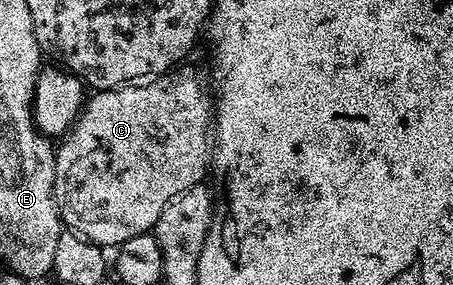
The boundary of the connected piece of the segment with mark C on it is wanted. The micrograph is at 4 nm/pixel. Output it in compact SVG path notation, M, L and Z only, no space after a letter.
M180 70L178 73L168 73L152 77L142 85L124 85L113 91L95 91L84 102L83 110L71 124L70 131L58 140L55 147L55 203L59 207L59 217L66 230L75 232L88 243L98 243L104 249L118 248L119 244L129 241L129 237L146 235L154 228L163 210L170 205L181 193L190 187L200 186L203 179L209 175L209 160L213 155L213 103L209 98L209 91L203 88L203 83L195 75Z

